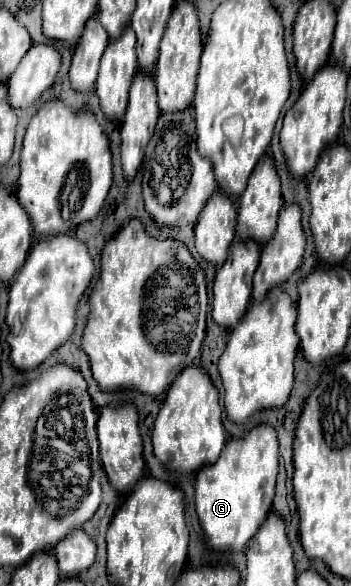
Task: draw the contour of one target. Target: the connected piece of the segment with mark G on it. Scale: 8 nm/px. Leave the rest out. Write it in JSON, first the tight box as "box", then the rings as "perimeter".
{"box":[195,425,277,551],"perimeter":[[[269,425],[251,429],[243,439],[227,441],[219,461],[197,473],[195,507],[205,531],[207,545],[213,551],[245,551],[251,537],[265,523],[277,481],[277,437]]]}

